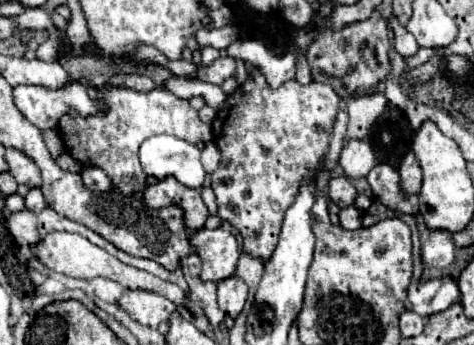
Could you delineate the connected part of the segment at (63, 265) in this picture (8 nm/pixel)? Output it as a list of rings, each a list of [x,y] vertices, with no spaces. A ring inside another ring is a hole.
[[[53,232],[53,234],[47,234],[37,246],[33,246],[33,250],[37,252],[39,260],[59,272],[59,274],[67,274],[71,278],[107,278],[107,280],[113,280],[113,282],[119,282],[121,286],[129,288],[129,290],[147,290],[147,292],[155,292],[155,294],[161,294],[165,298],[169,298],[171,302],[175,302],[177,306],[187,306],[189,298],[187,298],[187,292],[183,292],[177,284],[171,284],[171,282],[165,282],[153,274],[147,274],[143,270],[137,270],[133,266],[127,266],[123,262],[119,262],[115,256],[111,256],[107,250],[91,244],[87,238],[79,236],[79,234],[69,234],[69,232]]]

